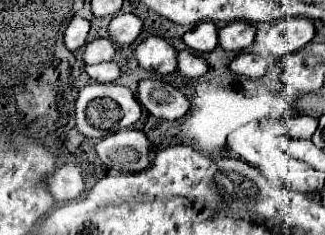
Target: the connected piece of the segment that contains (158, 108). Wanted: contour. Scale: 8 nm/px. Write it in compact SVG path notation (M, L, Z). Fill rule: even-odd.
M143 79L137 99L151 115L165 121L177 121L189 111L189 99L159 79Z

